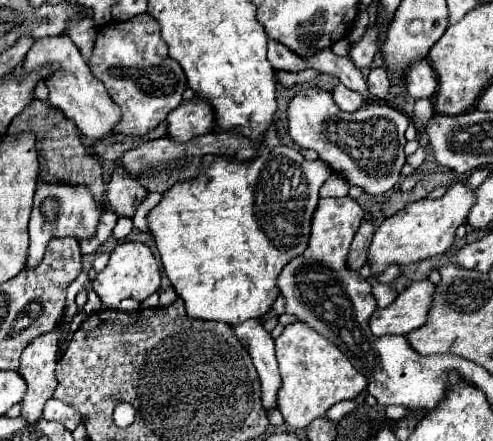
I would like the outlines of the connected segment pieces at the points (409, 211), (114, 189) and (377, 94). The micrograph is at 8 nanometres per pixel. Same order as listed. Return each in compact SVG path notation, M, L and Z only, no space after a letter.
M457 182L447 188L445 196L437 200L417 200L397 214L389 216L373 234L373 242L369 246L369 262L373 266L373 272L385 270L389 264L411 264L419 262L437 254L443 254L455 238L457 226L461 226L467 218L467 212L473 208L477 196L475 188L471 188L465 182Z
M115 166L111 182L107 186L107 202L117 216L133 216L137 204L147 196L147 190L133 174L125 174L125 168Z
M373 68L367 78L367 84L369 84L369 92L373 98L379 98L379 100L387 98L387 90L391 82L389 82L389 74L385 68Z

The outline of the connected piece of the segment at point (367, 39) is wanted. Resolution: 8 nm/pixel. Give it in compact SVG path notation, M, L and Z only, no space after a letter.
M371 26L367 32L365 32L365 36L353 46L353 50L351 50L351 60L353 60L353 64L359 68L359 70L363 70L363 68L369 68L371 66L371 62L373 62L373 54L379 50L379 38L377 38L377 28L375 26Z

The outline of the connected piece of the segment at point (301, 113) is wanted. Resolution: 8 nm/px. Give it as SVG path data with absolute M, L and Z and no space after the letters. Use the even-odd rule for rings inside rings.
M301 88L287 106L289 136L305 148L315 150L331 170L341 172L353 186L361 186L367 194L383 194L399 182L401 166L405 164L405 128L409 118L385 102L367 102L355 112L337 108L333 94L323 88ZM365 124L369 126L357 126Z

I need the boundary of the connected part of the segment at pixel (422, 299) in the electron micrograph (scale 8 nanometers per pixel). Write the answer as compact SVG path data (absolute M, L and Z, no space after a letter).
M429 280L413 282L401 292L385 310L377 310L371 318L371 332L375 336L399 334L407 336L427 322L433 304L435 284Z

